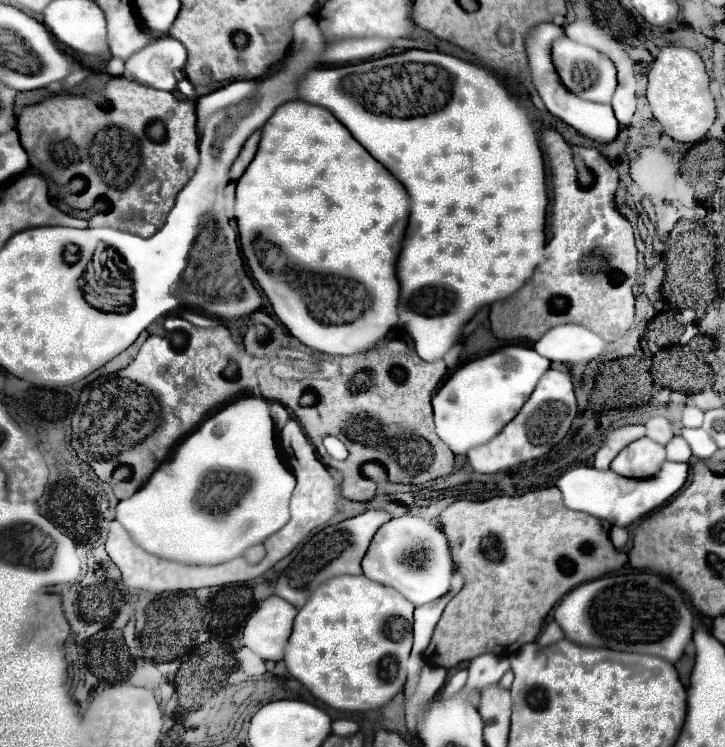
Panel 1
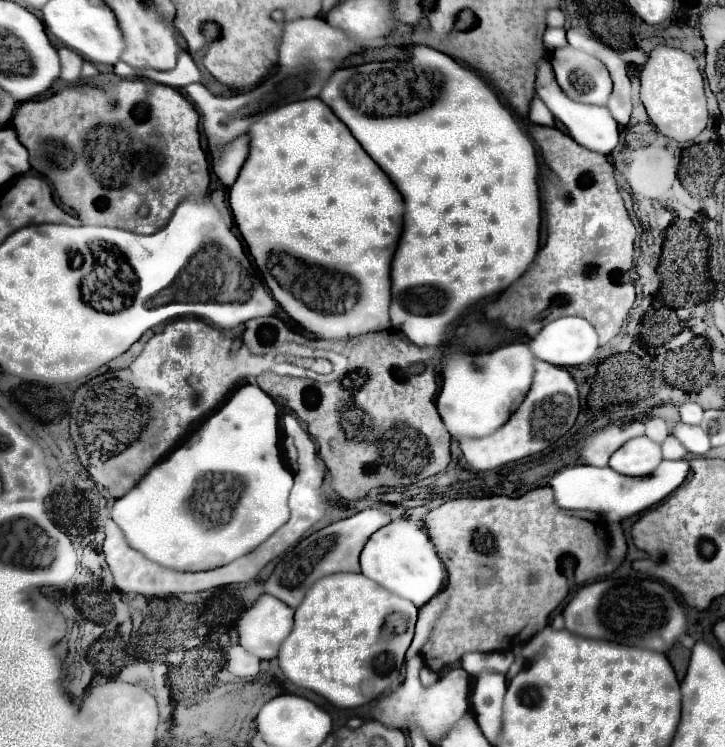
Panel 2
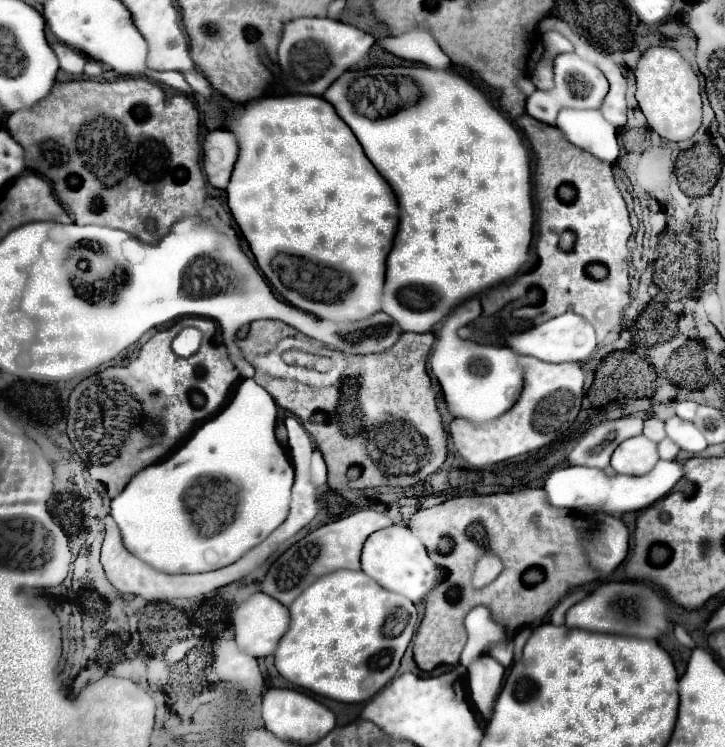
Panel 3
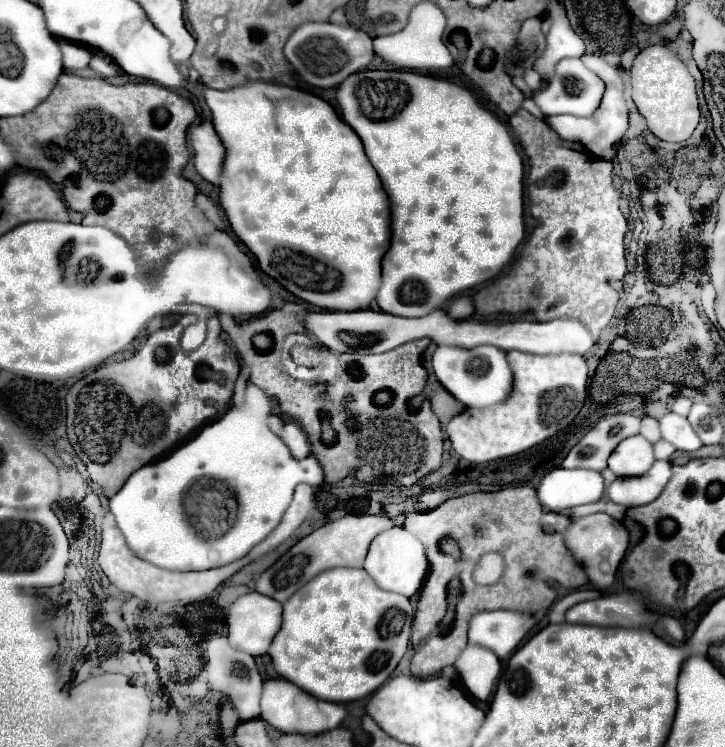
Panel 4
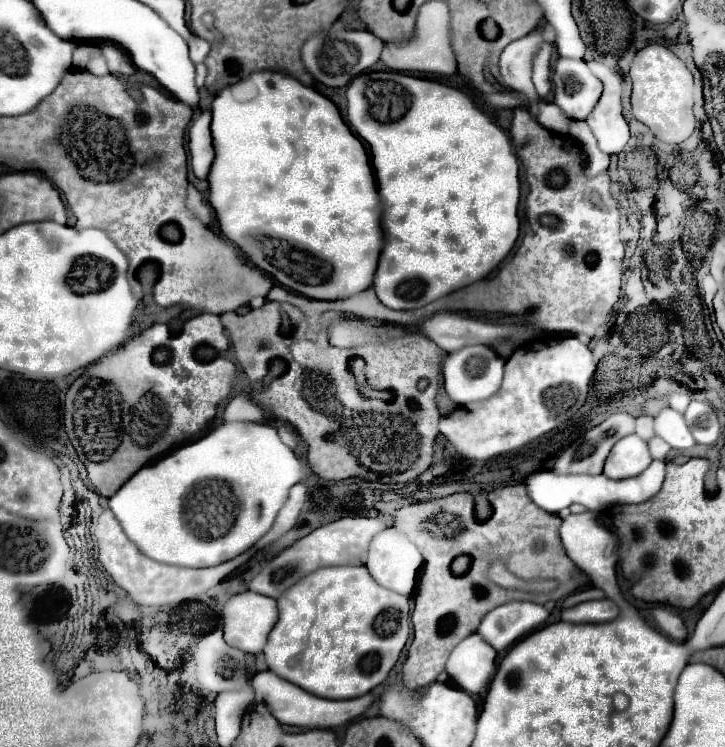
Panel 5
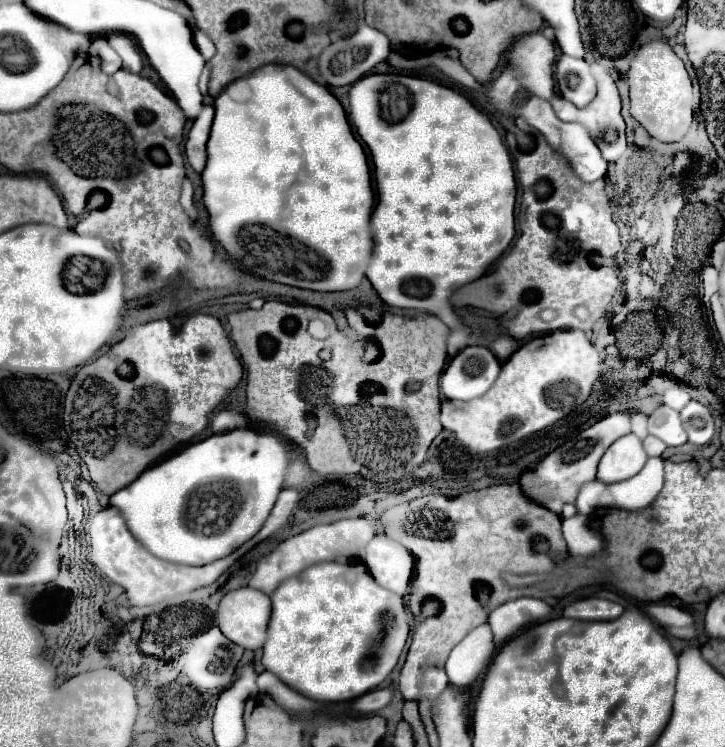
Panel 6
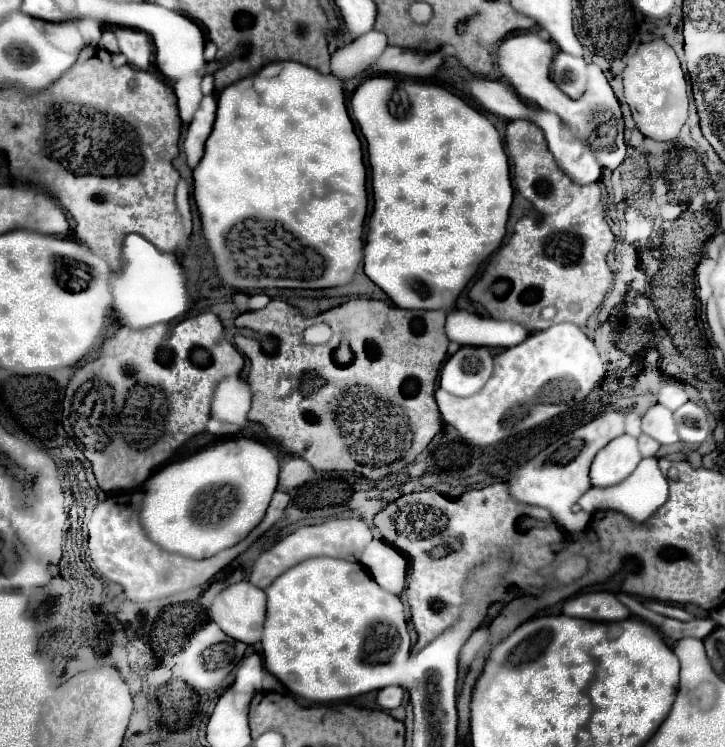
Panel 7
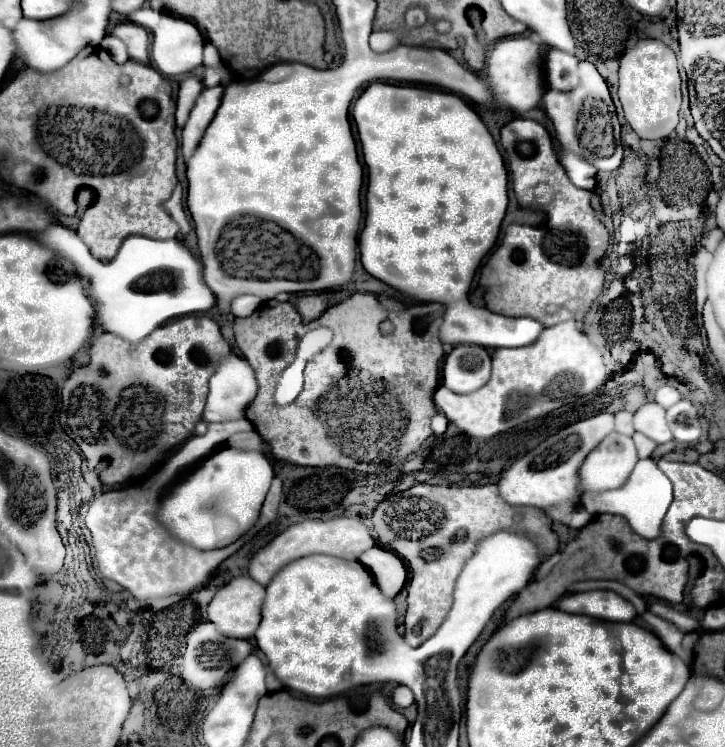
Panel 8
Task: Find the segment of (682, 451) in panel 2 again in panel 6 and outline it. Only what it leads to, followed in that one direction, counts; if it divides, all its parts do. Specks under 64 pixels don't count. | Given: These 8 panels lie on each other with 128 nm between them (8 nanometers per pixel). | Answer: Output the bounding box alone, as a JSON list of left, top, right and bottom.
[644,436,666,456]

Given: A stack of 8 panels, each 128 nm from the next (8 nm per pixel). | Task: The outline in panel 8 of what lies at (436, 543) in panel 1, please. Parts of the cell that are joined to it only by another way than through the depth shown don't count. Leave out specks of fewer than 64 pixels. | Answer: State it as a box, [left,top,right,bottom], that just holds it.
[360,546,406,598]

